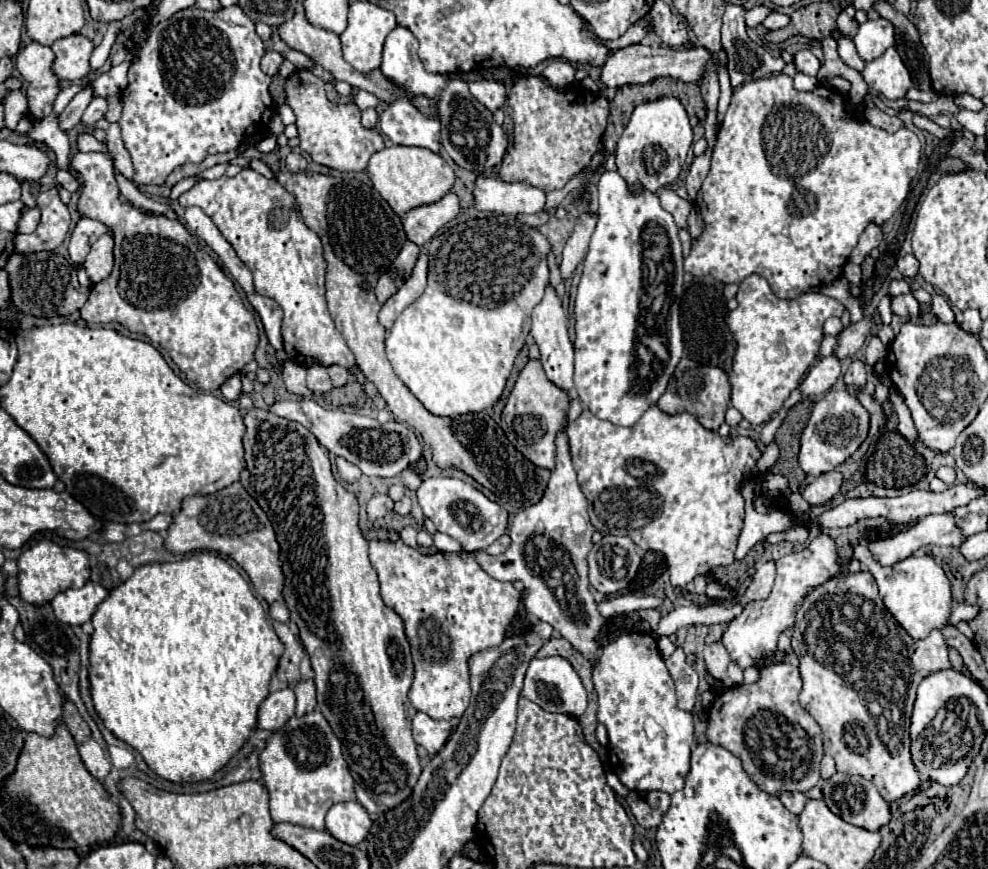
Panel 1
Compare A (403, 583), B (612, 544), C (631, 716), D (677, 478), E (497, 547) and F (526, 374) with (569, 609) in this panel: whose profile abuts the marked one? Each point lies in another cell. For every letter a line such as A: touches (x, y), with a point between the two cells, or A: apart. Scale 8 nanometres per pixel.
A: touches (489, 573)
B: touches (587, 564)
C: touches (599, 657)
D: touches (578, 482)
E: touches (503, 551)
F: touches (555, 449)

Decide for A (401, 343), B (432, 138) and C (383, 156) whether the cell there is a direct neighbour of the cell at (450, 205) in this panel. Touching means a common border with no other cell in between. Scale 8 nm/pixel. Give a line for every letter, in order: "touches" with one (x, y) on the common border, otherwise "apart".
A: touches (430, 240)
B: apart
C: touches (428, 203)

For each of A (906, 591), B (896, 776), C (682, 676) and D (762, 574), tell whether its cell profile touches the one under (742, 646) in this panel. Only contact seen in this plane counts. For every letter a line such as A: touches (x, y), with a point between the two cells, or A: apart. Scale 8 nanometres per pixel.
A: touches (858, 561)
B: touches (817, 587)
C: apart
D: touches (770, 590)

